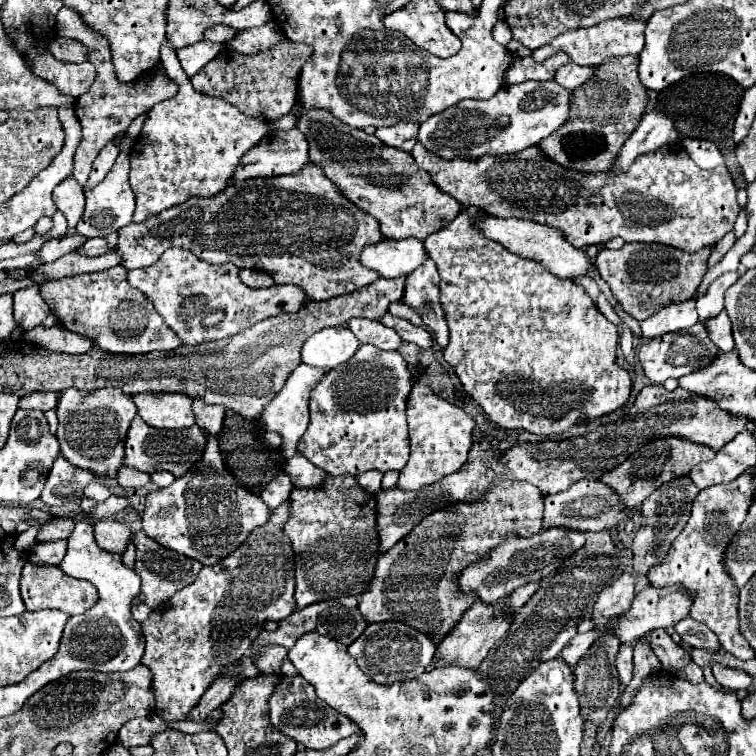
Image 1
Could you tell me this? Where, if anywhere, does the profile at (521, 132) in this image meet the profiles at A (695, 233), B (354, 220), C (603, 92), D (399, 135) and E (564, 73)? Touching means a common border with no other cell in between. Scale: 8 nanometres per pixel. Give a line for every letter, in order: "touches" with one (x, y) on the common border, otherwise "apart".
A: touches (458, 157)
B: apart
C: touches (562, 123)
D: touches (417, 133)
E: touches (562, 85)

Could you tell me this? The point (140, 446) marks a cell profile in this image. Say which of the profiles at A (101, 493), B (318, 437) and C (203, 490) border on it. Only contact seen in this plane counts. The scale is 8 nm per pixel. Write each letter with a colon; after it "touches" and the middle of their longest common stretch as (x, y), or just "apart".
A: apart
B: apart
C: touches (199, 460)

